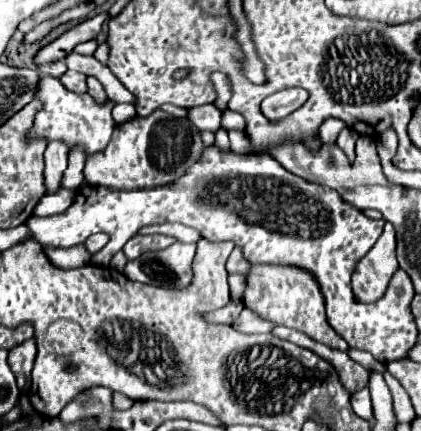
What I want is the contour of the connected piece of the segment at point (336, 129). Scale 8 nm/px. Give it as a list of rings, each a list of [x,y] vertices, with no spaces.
[[[328,118],[328,120],[324,120],[324,124],[320,126],[320,140],[322,140],[324,144],[334,144],[336,138],[338,138],[338,134],[340,134],[344,128],[346,128],[346,124],[344,124],[342,120],[338,120],[338,118]]]

